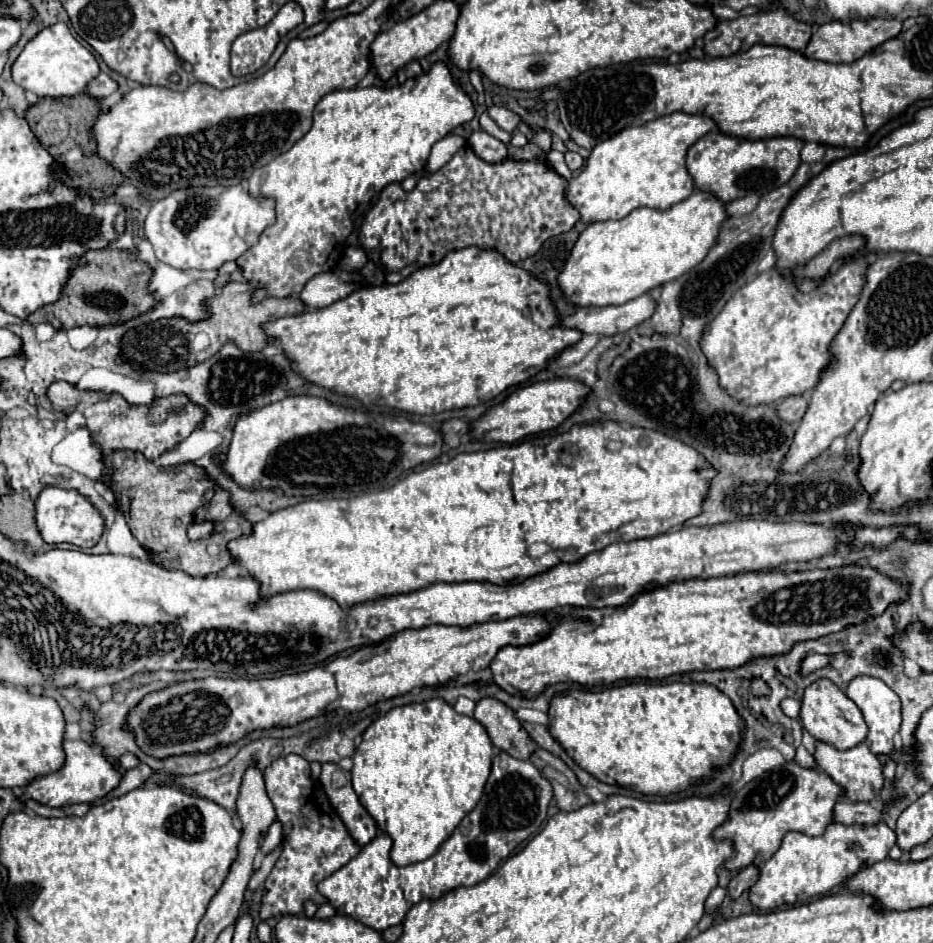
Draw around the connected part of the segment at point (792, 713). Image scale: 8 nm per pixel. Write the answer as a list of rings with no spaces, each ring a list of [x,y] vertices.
[[[783,699],[781,701],[781,709],[783,709],[783,713],[787,715],[787,717],[791,717],[791,719],[797,719],[799,717],[799,709],[801,709],[801,703],[797,701],[797,699]]]

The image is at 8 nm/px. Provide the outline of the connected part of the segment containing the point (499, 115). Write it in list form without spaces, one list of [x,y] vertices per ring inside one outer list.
[[[493,105],[493,107],[489,107],[489,117],[501,127],[501,129],[505,129],[505,131],[515,131],[517,129],[517,125],[521,123],[521,117],[517,115],[517,113],[513,113],[513,111],[509,111],[509,109],[505,109],[505,107],[497,107],[497,105]]]

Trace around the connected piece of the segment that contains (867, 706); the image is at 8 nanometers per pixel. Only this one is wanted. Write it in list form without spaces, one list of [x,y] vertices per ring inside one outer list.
[[[859,675],[847,685],[845,695],[863,713],[863,719],[869,727],[869,735],[867,735],[867,741],[871,743],[869,749],[875,755],[891,755],[893,753],[893,735],[899,731],[899,725],[901,725],[901,701],[895,695],[895,691],[891,691],[881,679],[875,679],[869,675]]]

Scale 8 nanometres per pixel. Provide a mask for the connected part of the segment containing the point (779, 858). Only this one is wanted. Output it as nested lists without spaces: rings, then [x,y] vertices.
[[[885,821],[877,823],[875,827],[831,823],[831,827],[827,827],[827,831],[819,837],[791,831],[785,835],[779,851],[761,867],[759,881],[755,883],[755,887],[751,887],[749,899],[763,911],[807,901],[809,897],[823,895],[831,887],[843,883],[861,867],[883,861],[893,845],[895,831],[889,829]]]

